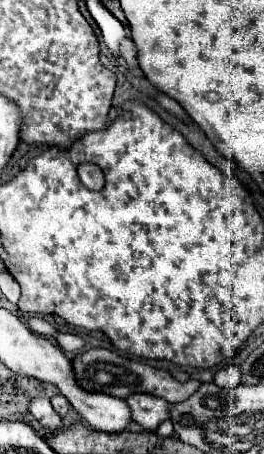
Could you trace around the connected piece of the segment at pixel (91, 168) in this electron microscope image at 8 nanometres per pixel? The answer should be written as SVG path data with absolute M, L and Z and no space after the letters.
M81 163L81 165L77 167L77 173L79 173L81 183L83 183L87 189L91 189L91 191L103 189L105 177L103 177L103 171L101 171L97 165L93 165L93 163Z

